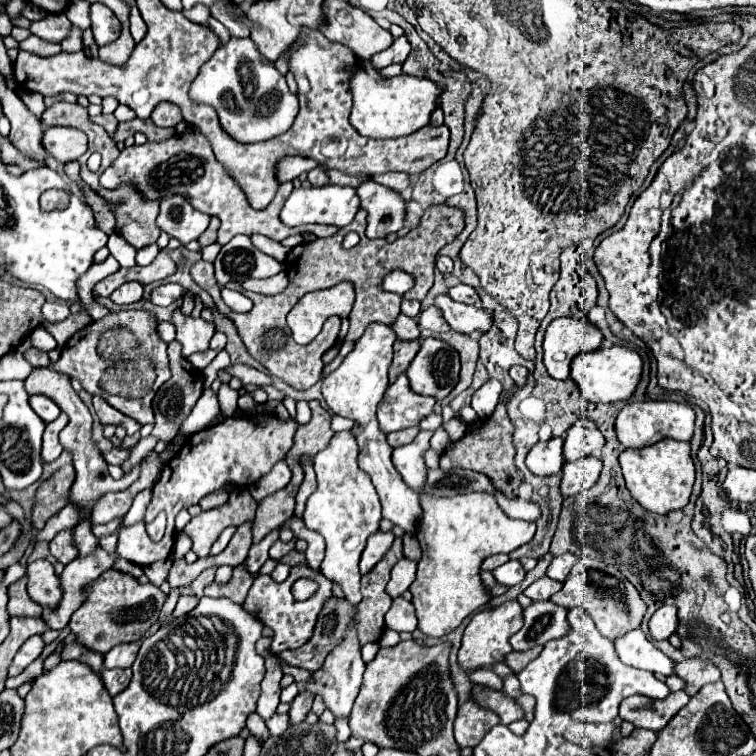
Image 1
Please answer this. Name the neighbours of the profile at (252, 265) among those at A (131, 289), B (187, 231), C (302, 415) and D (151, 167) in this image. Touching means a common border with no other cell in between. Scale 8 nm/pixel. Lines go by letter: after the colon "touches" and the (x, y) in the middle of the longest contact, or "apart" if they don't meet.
A: apart
B: apart
C: apart
D: touches (233, 237)

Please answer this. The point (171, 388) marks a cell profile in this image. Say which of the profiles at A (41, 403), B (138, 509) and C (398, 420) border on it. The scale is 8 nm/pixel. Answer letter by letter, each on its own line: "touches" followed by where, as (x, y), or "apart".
A: apart
B: apart
C: apart

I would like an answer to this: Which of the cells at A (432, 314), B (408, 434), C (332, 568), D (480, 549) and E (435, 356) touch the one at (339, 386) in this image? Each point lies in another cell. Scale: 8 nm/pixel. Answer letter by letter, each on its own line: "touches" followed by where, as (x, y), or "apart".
A: apart
B: touches (388, 443)
C: touches (367, 473)
D: touches (422, 511)
E: apart

